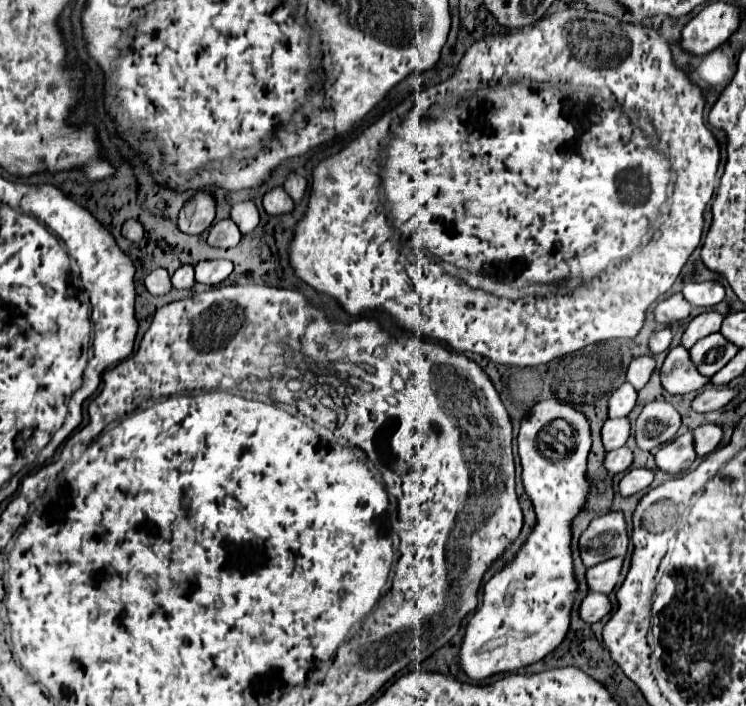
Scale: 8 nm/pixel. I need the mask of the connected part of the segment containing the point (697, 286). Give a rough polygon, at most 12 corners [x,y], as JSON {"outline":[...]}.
{"outline":[[718,281],[690,283],[684,297],[694,307],[712,307],[726,295]]}

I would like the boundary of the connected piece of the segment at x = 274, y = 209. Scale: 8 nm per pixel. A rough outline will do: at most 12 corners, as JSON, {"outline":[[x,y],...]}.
{"outline":[[282,187],[266,191],[264,209],[270,215],[290,213],[292,197]]}

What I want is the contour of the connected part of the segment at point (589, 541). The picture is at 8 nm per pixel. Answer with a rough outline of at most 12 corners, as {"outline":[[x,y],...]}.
{"outline":[[620,511],[598,517],[580,537],[586,567],[626,555]]}

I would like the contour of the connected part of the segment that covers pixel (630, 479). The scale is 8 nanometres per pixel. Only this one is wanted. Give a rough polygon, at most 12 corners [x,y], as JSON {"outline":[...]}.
{"outline":[[628,469],[620,481],[622,497],[646,489],[654,481],[650,469]]}

